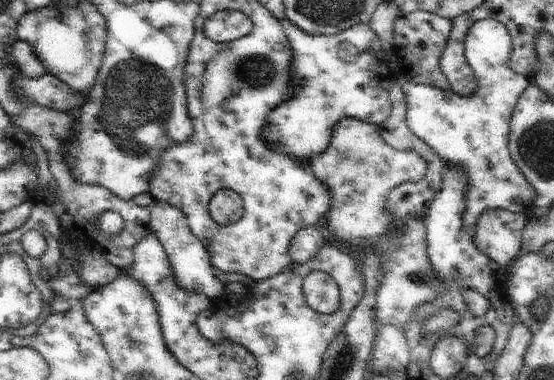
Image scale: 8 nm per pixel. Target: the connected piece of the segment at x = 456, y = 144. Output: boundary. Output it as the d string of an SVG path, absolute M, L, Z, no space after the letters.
M482 19L470 27L465 38L465 57L479 80L479 87L473 95L467 97L461 97L452 90L445 91L434 85L415 83L404 74L396 75L396 80L401 84L407 100L407 123L410 130L429 144L430 148L447 162L448 167L458 167L460 171L465 172L469 180L465 194L466 210L463 213L463 221L470 236L482 212L490 209L510 209L515 213L524 213L528 217L536 198L534 187L512 160L509 149L511 116L522 91L529 85L528 78L518 74L507 64L513 51L512 47L510 33L501 21Z

